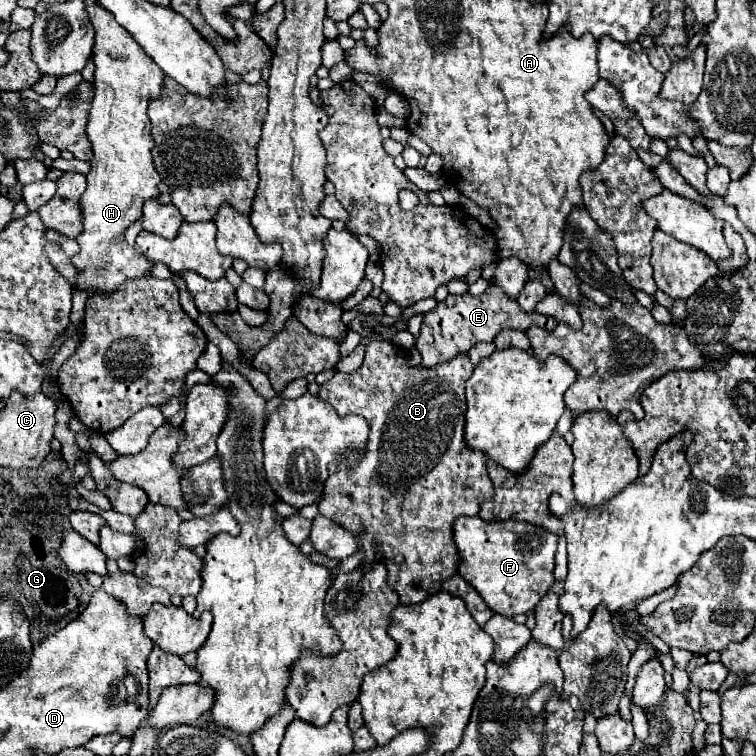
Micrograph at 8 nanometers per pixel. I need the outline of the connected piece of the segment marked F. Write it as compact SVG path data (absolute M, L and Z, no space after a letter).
M458 517L454 541L462 557L458 573L480 593L486 605L504 617L528 613L554 583L556 535L522 521L486 523L480 517Z

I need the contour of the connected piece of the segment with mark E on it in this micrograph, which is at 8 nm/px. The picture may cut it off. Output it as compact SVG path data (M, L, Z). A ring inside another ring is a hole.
M488 287L482 295L478 295L478 297L472 297L472 295L460 295L460 297L454 297L454 295L448 295L448 299L446 301L442 301L442 303L438 303L438 307L434 309L434 311L428 311L426 315L424 315L424 323L422 323L422 329L420 329L420 335L416 337L416 349L420 351L420 355L422 355L422 365L424 367L434 367L434 365L438 365L438 363L442 363L442 361L450 361L450 359L454 359L456 355L460 355L460 353L468 353L476 343L480 343L480 341L492 341L502 329L516 329L516 331L526 331L528 327L532 327L532 325L538 325L538 327L542 327L542 329L548 329L548 323L552 325L552 321L548 321L546 317L542 317L542 315L538 315L536 311L532 311L532 313L526 313L526 311L522 311L520 307L518 307L518 303L516 301L512 301L510 297L506 297L506 293L500 289L500 287Z

